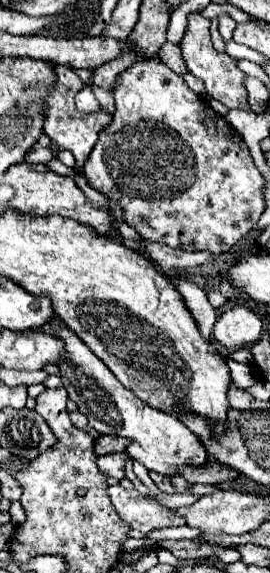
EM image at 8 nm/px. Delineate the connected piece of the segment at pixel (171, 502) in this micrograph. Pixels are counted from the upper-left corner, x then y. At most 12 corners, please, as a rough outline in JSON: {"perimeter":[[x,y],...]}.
{"perimeter":[[153,491],[151,497],[169,509],[179,509],[197,501],[197,495],[165,495]]}

